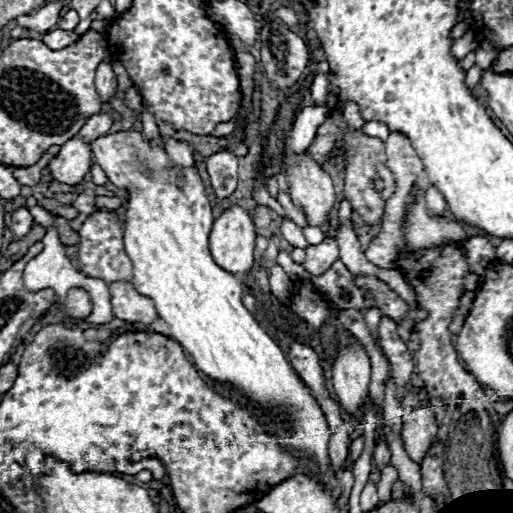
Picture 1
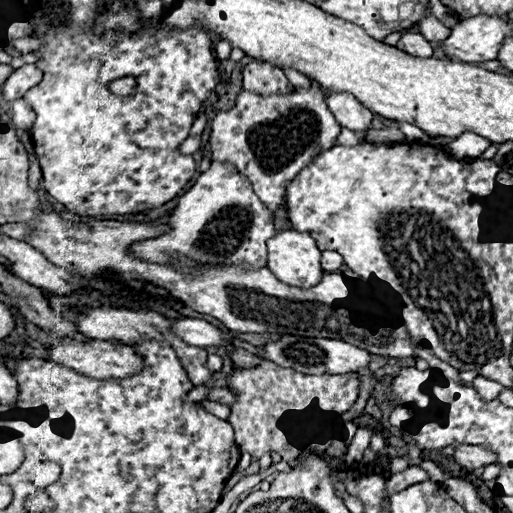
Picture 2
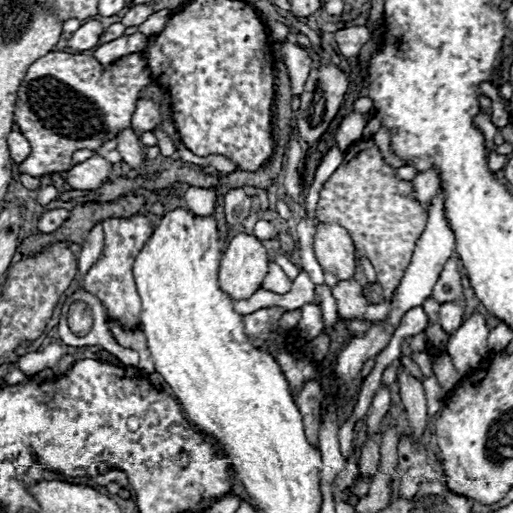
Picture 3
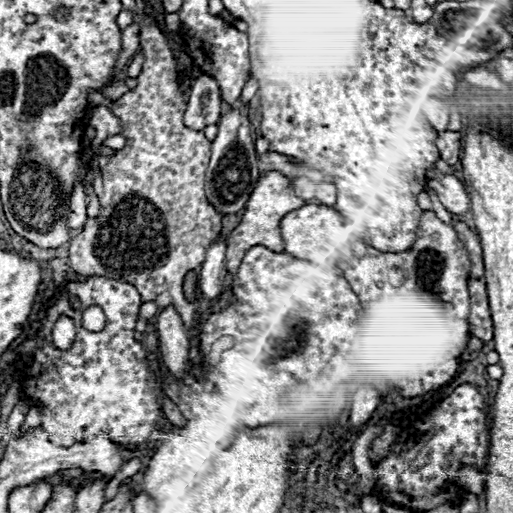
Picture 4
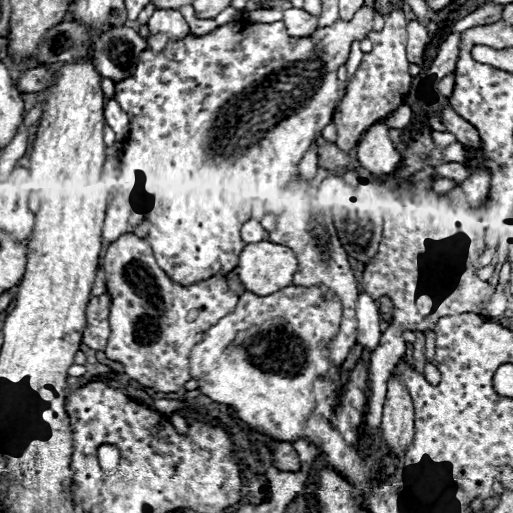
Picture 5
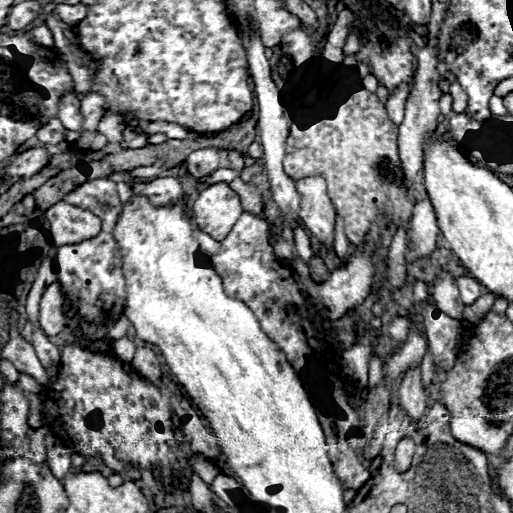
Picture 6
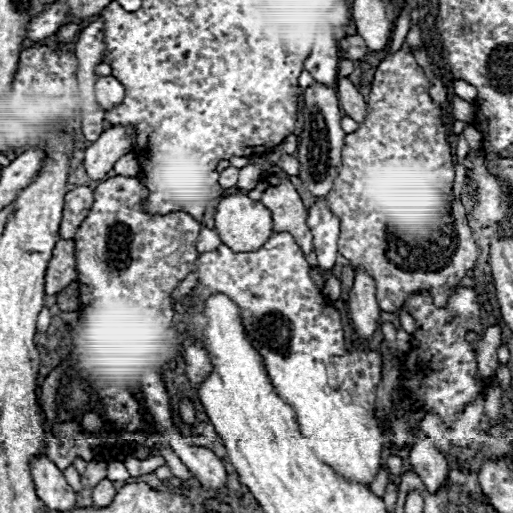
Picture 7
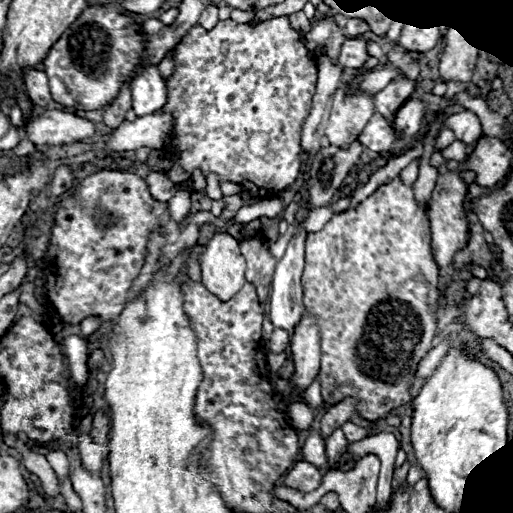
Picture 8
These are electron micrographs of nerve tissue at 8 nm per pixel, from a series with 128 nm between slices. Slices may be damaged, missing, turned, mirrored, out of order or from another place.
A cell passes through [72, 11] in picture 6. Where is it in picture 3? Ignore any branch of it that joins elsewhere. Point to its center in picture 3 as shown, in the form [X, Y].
[108, 53]

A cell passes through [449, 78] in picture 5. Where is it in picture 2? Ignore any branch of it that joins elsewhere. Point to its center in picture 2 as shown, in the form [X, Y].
[437, 476]

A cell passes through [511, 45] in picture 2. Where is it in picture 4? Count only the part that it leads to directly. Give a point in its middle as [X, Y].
[511, 68]

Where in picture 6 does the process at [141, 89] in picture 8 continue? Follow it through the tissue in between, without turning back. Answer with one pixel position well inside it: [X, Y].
[70, 112]

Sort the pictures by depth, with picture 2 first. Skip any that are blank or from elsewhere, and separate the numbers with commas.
2, 5, 4, 7, 8, 6, 3, 1

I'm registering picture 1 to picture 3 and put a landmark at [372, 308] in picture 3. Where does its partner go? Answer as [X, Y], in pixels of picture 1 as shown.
[357, 267]

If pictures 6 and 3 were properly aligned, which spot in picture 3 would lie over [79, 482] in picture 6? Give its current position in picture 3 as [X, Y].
[64, 498]

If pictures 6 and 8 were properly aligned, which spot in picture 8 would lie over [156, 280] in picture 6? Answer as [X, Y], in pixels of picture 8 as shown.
[146, 299]

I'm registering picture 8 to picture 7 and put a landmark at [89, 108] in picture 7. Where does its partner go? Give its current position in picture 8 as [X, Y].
[124, 96]

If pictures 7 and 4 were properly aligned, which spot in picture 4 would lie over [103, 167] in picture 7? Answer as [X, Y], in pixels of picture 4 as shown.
[445, 201]

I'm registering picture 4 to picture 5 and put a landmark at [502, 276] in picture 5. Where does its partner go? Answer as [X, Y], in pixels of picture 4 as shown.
[82, 224]

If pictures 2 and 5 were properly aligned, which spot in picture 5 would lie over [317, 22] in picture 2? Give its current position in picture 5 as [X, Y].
[35, 275]

